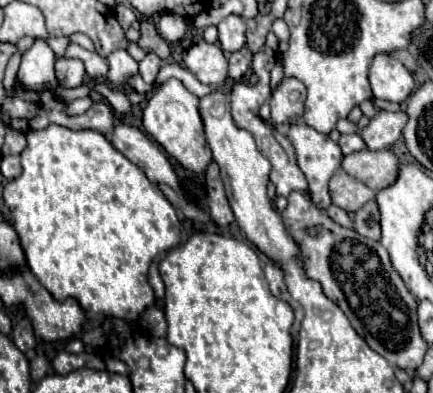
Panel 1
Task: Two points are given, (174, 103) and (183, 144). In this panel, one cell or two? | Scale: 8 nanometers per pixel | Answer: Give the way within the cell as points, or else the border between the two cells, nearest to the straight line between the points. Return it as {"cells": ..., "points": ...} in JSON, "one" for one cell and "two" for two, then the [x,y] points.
{"cells":"one","points":[[186,138]]}

